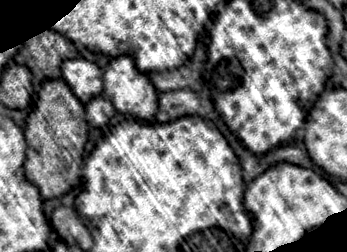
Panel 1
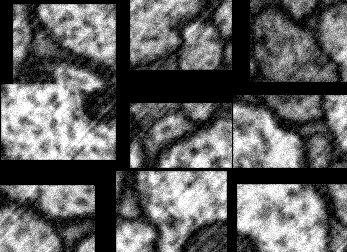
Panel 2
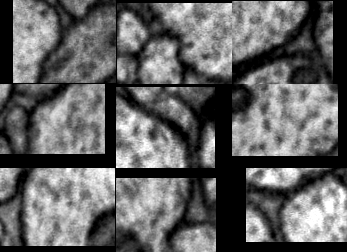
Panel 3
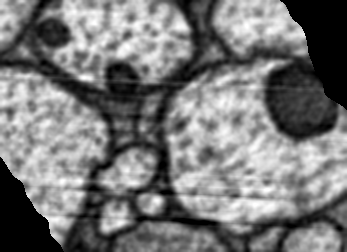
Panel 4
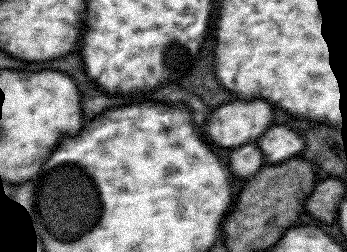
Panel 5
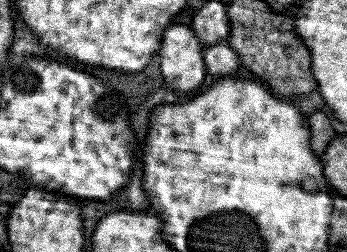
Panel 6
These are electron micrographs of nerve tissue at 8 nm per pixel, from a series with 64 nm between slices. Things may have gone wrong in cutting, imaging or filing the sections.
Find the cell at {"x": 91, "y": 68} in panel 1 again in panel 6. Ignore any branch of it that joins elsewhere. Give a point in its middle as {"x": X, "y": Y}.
{"x": 210, "y": 23}

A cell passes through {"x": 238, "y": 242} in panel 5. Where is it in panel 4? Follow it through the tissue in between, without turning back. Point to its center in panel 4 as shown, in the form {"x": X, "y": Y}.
{"x": 166, "y": 247}

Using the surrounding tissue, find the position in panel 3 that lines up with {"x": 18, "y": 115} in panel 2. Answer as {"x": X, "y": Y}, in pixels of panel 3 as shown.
{"x": 319, "y": 110}

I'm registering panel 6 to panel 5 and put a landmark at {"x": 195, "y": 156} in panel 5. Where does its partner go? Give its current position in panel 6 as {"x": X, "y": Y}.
{"x": 206, "y": 110}

